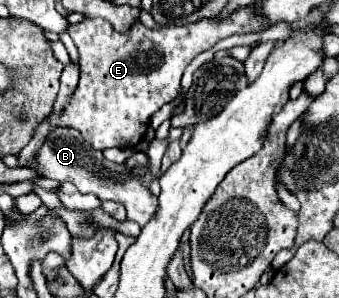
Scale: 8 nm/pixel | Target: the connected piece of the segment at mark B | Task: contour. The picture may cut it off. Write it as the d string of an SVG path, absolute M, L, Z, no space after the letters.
M55 128L37 150L31 166L35 170L41 170L39 174L45 178L73 182L81 194L95 194L101 202L121 202L127 208L127 220L133 220L139 226L145 226L157 210L157 198L151 196L149 188L145 188L133 172L129 172L123 164L113 164L105 160L103 154L99 150L93 150L73 128Z

